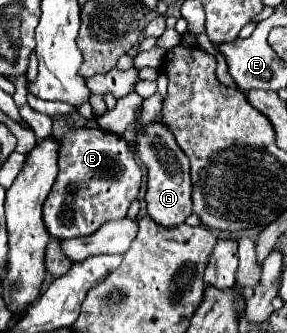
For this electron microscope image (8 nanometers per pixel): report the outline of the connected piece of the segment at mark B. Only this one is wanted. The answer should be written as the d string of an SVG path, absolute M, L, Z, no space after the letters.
M97 126L73 128L59 138L59 174L43 204L45 228L59 240L89 236L105 222L125 218L139 186L141 170L131 146L121 136Z

